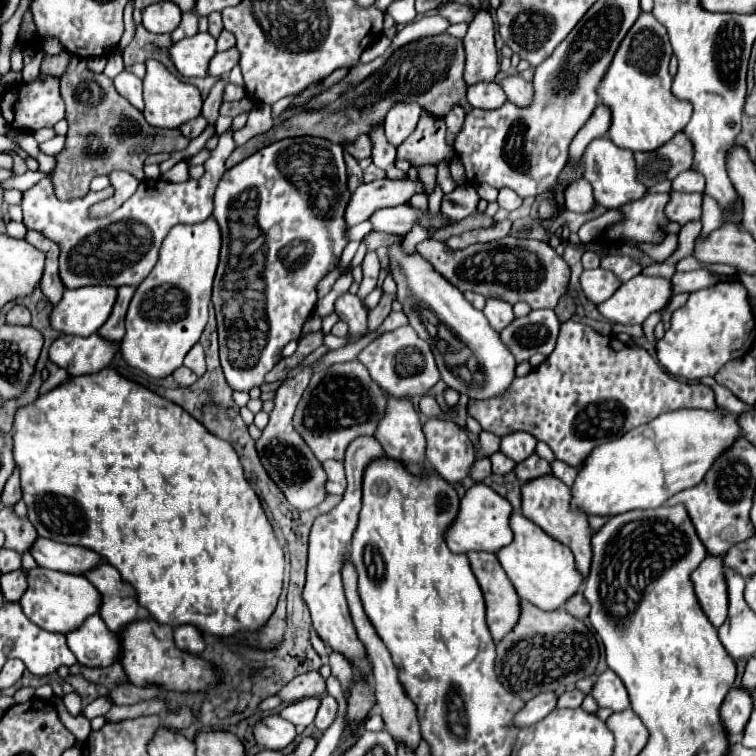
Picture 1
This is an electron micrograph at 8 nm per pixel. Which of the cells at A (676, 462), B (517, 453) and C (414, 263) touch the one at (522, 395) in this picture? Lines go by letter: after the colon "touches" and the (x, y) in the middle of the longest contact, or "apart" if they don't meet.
A: touches (645, 424)
B: touches (521, 431)
C: touches (496, 395)

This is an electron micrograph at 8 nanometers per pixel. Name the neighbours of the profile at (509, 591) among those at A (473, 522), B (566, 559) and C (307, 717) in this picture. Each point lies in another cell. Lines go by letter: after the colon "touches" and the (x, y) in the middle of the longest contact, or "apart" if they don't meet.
A: touches (481, 551)
B: touches (508, 577)
C: apart

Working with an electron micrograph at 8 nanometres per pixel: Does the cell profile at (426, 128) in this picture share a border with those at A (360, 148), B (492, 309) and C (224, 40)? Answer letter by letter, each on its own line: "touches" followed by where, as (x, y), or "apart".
A: apart
B: apart
C: apart

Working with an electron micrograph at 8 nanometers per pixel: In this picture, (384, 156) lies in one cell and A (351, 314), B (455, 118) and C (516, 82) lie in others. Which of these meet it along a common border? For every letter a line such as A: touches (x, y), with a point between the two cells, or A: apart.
A: apart
B: apart
C: apart

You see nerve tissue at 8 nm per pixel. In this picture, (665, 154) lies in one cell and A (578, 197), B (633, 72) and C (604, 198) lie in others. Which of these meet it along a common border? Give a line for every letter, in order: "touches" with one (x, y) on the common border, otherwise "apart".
A: apart
B: touches (660, 145)
C: touches (636, 172)

